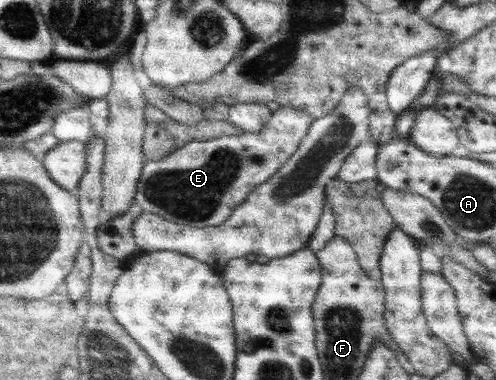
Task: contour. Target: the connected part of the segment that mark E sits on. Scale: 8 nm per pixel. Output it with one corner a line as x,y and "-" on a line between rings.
281,107
256,133
189,141
161,160
146,160
137,183
135,203
142,212
160,215
192,229
224,223
234,208
257,185
270,179
300,147
312,122
304,111

